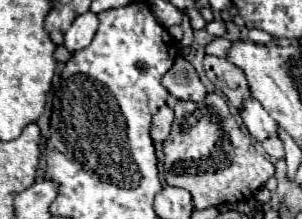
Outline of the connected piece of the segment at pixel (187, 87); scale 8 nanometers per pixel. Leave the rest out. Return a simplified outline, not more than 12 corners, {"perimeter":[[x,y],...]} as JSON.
{"perimeter":[[184,57],[162,83],[178,99],[198,103],[208,95]]}

